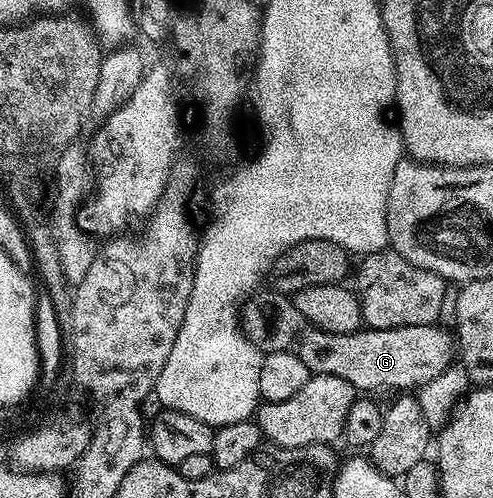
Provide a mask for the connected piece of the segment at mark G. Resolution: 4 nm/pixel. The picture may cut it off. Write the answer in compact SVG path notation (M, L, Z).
M276 290L265 294L264 312L268 315L268 352L294 354L306 362L309 373L343 378L360 394L404 394L409 390L419 390L453 367L452 355L458 352L453 333L440 328L439 323L397 328L364 326L350 334L330 334L314 326L314 322L310 322L310 318L298 310L295 299Z

